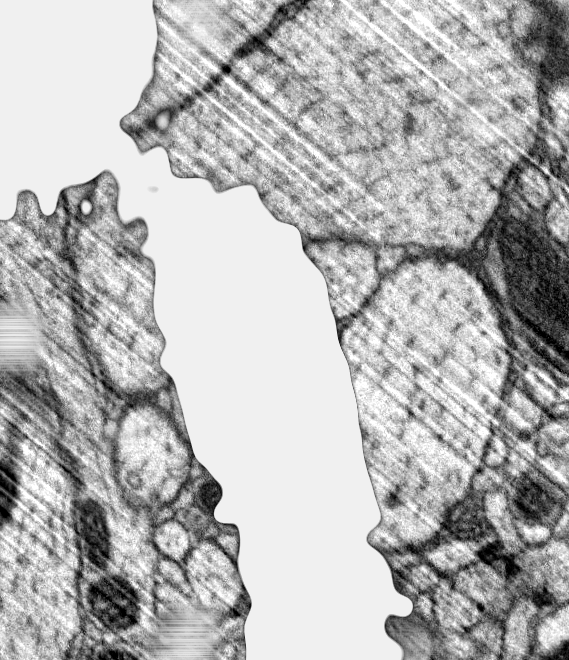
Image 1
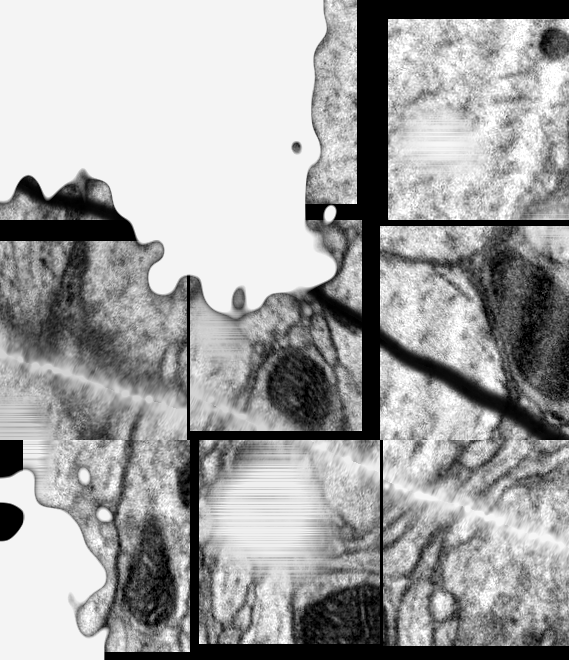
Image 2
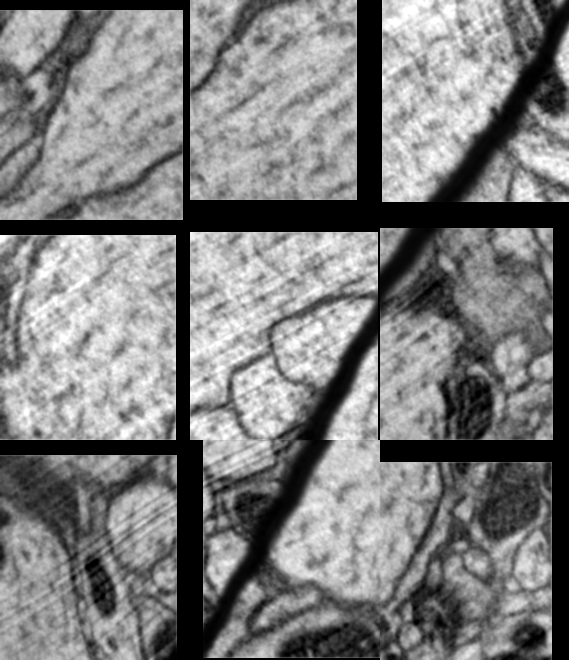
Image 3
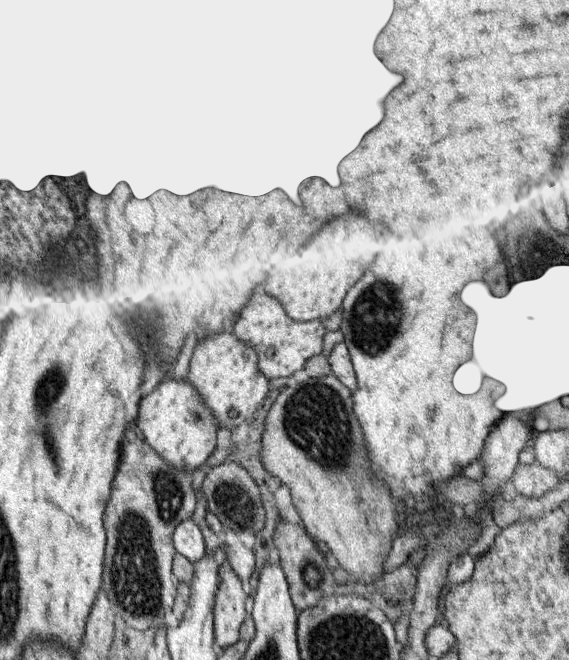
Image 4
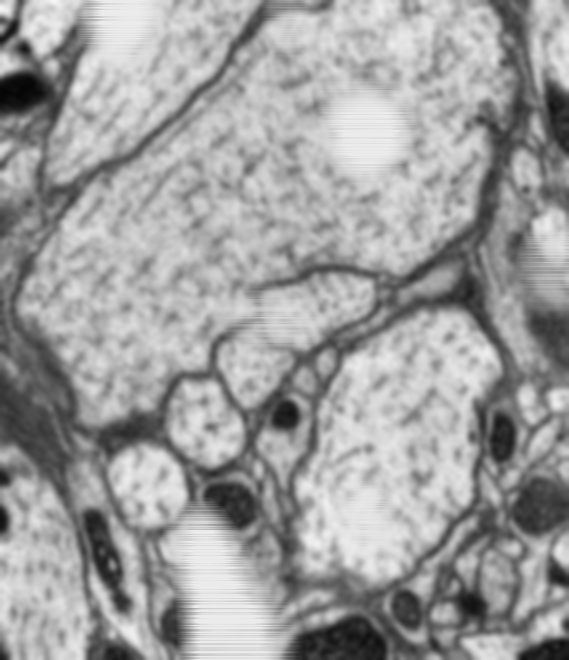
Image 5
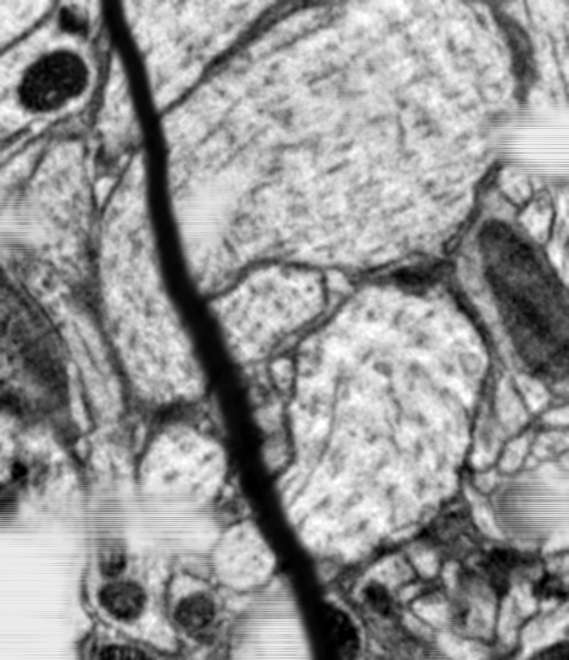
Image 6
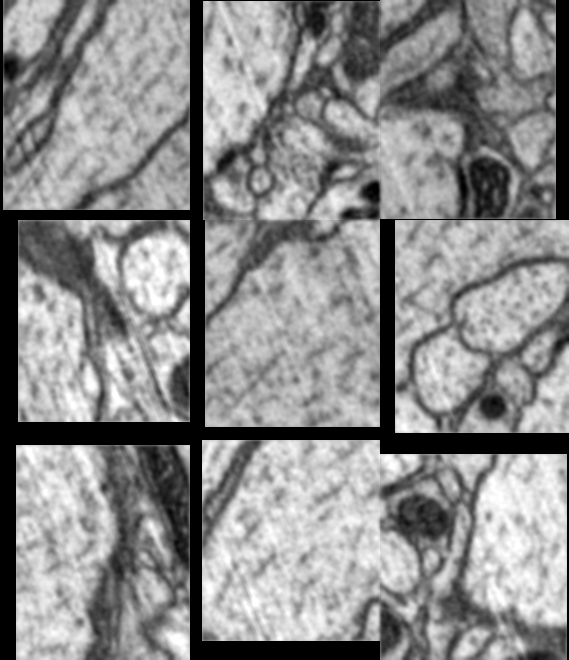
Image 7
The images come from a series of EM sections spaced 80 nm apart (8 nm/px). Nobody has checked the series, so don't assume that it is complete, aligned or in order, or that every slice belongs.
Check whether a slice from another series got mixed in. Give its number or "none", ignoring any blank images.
none

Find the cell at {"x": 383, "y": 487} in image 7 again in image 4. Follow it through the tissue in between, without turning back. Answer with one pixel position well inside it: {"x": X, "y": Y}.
{"x": 221, "y": 369}

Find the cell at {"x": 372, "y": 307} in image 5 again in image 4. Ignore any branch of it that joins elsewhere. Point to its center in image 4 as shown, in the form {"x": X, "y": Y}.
{"x": 314, "y": 281}

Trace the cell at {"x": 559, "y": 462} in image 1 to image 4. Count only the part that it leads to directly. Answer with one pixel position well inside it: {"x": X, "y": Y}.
{"x": 533, "y": 481}

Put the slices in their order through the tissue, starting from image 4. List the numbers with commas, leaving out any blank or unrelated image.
4, 2, 1, 6, 5, 3, 7

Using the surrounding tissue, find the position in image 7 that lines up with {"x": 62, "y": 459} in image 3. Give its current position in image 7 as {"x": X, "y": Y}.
{"x": 263, "y": 632}

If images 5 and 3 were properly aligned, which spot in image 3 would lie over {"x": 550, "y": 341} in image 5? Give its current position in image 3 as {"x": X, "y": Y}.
{"x": 526, "y": 313}

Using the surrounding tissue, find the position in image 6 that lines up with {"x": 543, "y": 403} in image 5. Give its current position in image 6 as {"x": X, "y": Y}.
{"x": 526, "y": 395}

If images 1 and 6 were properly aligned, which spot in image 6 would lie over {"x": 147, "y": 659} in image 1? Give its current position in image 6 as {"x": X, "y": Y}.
{"x": 159, "y": 654}

